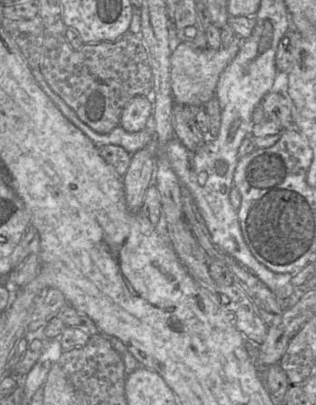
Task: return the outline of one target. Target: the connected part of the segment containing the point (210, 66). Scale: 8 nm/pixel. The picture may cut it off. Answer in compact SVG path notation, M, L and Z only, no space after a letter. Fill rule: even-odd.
M235 36L231 44L227 47L205 49L192 47L181 42L170 56L170 82L173 99L177 105L189 107L203 107L215 95L215 88L218 79L243 46L246 39Z

